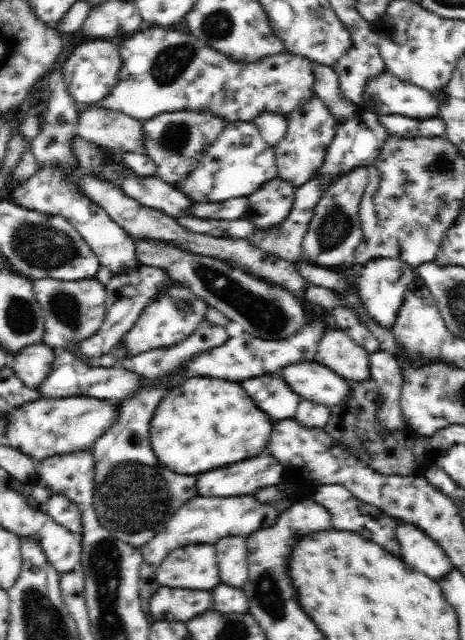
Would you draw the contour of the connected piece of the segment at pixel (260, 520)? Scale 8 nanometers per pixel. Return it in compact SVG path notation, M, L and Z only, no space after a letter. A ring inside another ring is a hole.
M194 496L190 501L177 509L178 513L174 513L166 522L166 525L159 531L149 543L140 548L142 561L139 567L139 591L146 599L153 593L158 591L161 586L156 578L158 567L164 561L165 557L179 548L184 548L188 543L198 544L216 544L224 537L245 537L250 533L262 529L264 526L272 525L275 522L276 515L283 509L283 504L264 505L256 503L254 498L250 497L200 497Z

